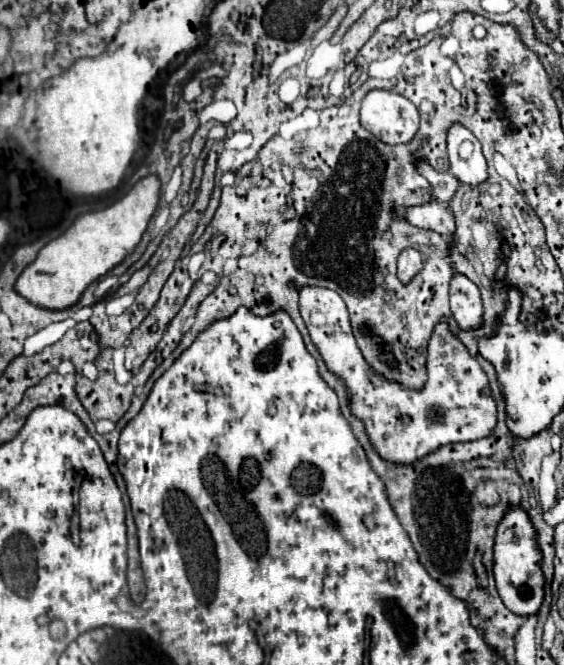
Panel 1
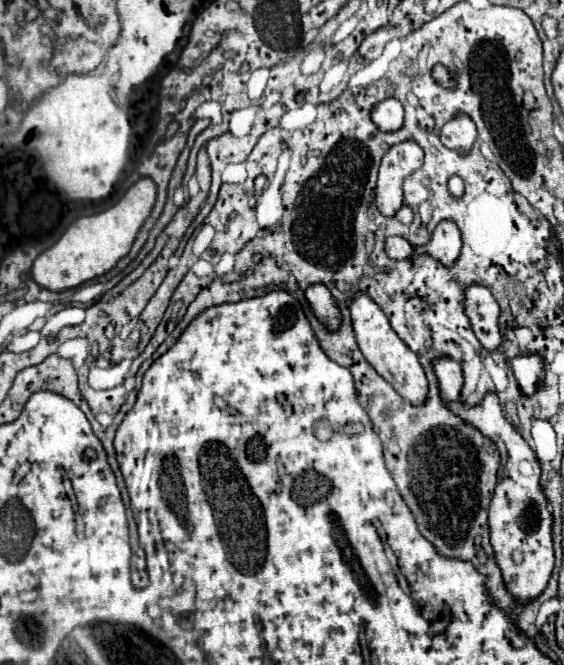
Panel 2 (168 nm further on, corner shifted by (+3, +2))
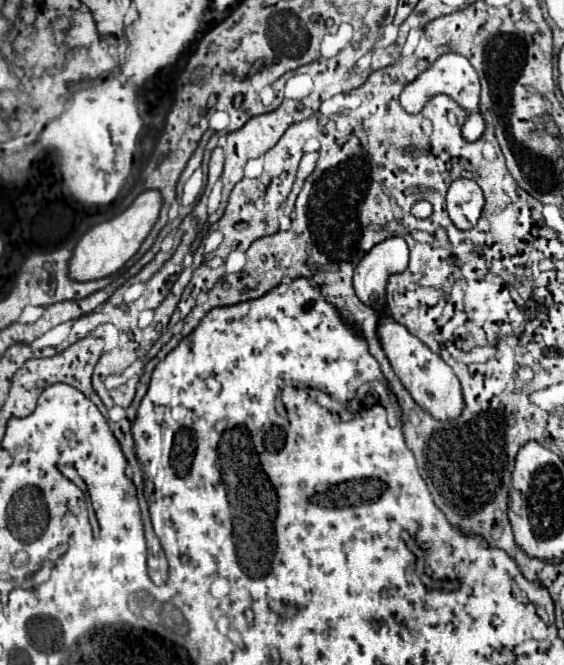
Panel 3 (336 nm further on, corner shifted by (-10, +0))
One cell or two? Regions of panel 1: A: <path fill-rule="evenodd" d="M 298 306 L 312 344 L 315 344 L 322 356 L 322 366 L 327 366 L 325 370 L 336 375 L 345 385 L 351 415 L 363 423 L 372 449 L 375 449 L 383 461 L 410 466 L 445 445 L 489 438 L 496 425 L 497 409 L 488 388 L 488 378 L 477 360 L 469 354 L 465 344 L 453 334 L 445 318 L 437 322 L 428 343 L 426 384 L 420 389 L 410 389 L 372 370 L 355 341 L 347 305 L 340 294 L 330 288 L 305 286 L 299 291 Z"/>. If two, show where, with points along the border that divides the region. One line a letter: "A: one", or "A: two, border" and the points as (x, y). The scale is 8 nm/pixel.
A: one

